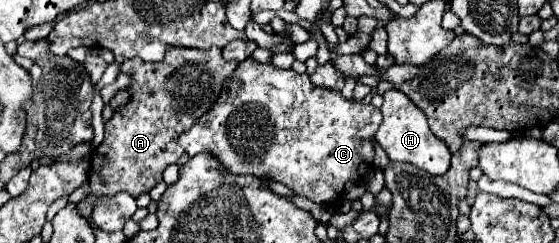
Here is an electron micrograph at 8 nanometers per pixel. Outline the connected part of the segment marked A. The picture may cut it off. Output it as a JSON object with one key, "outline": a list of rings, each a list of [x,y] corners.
{"outline":[[[167,47],[167,53],[161,61],[157,63],[147,63],[139,57],[127,59],[121,65],[121,73],[131,77],[131,83],[127,91],[131,93],[131,99],[127,105],[119,107],[109,121],[105,121],[105,139],[103,143],[95,149],[91,155],[91,171],[89,171],[89,185],[91,193],[77,203],[77,211],[81,217],[85,217],[91,225],[91,213],[95,207],[95,201],[99,197],[107,195],[117,195],[127,191],[131,197],[137,197],[143,191],[151,191],[157,181],[161,181],[163,171],[167,165],[175,163],[185,151],[177,143],[179,135],[191,129],[197,119],[207,115],[215,101],[219,99],[223,91],[223,83],[233,75],[237,63],[227,63],[221,57],[219,47],[211,47],[209,51],[199,51],[199,49],[183,49],[183,47]]]}

